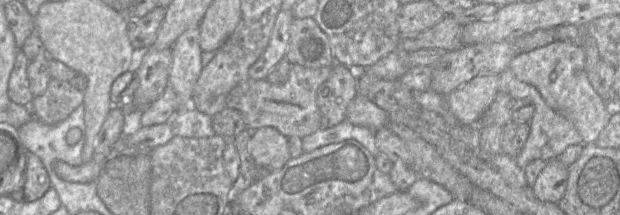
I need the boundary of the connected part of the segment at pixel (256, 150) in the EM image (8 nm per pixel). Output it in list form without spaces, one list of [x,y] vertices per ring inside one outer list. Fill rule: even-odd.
[[[272,127],[252,131],[249,152],[255,163],[265,172],[281,169],[292,158],[288,138]]]

